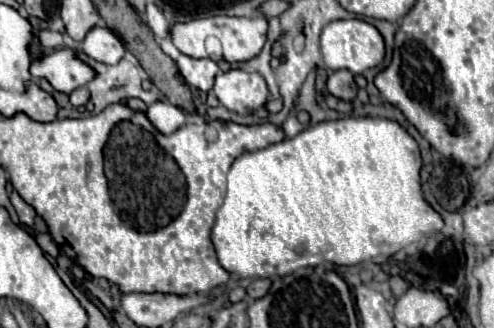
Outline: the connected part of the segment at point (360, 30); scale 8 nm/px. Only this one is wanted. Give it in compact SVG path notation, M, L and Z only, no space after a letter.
M357 18L333 20L321 32L321 54L323 54L323 62L329 70L347 68L353 74L361 74L369 68L375 68L383 60L385 42L383 42L383 36L379 34L379 30L365 20L357 20Z

